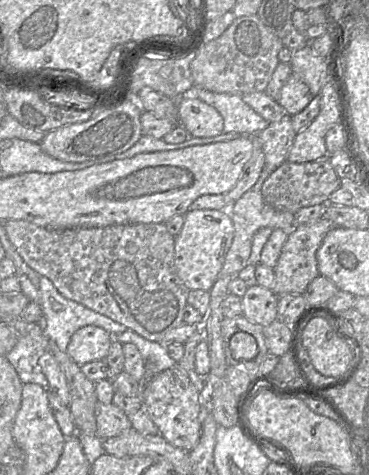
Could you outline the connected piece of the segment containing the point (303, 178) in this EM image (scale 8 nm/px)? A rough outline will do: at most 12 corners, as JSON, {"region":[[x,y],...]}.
{"region":[[327,158],[286,161],[261,193],[295,214],[328,204],[340,181]]}

